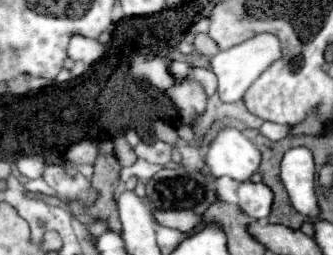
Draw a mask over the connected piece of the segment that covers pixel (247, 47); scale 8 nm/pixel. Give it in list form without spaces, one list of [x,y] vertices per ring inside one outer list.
[[[257,34],[239,46],[233,46],[229,50],[219,52],[217,56],[211,58],[211,70],[219,80],[219,98],[223,102],[241,100],[245,90],[255,82],[255,78],[279,58],[281,58],[281,46],[273,34]]]

